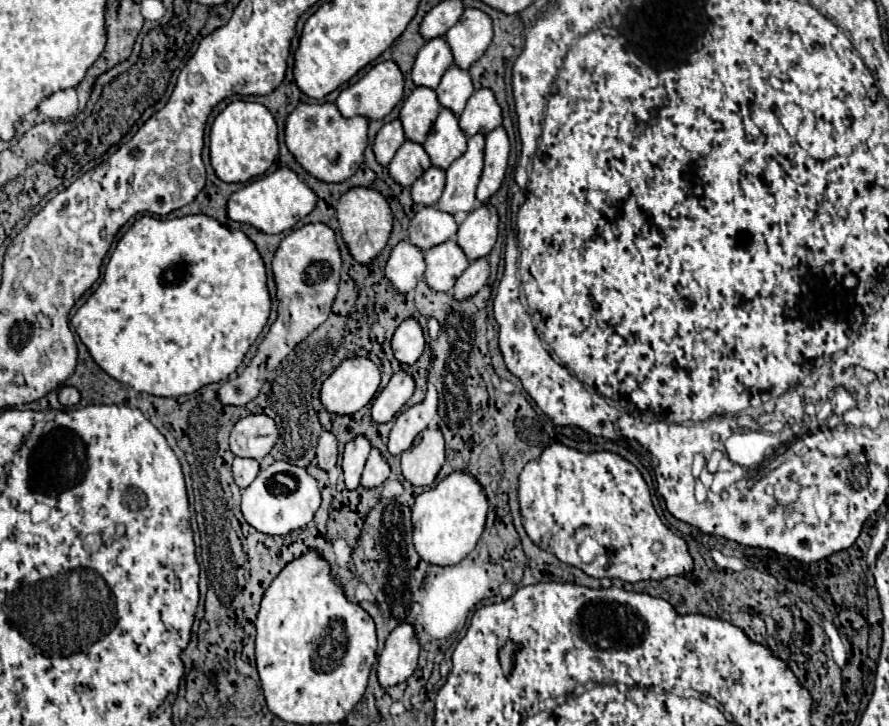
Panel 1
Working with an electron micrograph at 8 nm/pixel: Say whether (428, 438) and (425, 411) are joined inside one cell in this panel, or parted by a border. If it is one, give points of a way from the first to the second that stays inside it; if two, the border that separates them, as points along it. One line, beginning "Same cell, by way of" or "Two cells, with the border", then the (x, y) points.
Two cells, with the border (400, 456), (411, 447), (415, 437), (423, 429), (427, 428)

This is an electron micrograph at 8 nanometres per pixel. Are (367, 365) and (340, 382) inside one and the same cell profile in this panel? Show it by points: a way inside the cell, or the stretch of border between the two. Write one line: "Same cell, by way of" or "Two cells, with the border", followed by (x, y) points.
Same cell, by way of (353, 377)

